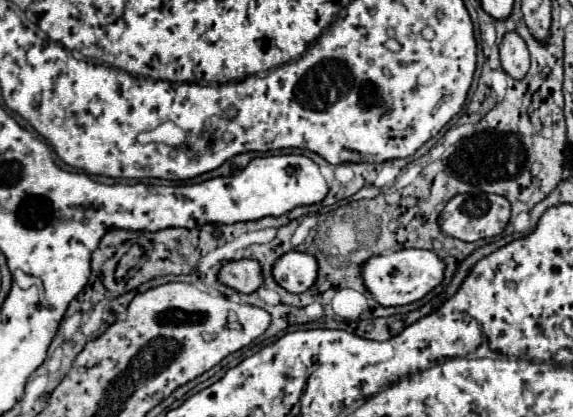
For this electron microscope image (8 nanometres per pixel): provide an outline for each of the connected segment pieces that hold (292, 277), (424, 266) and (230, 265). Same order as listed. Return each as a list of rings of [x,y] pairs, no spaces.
[[[291,250],[273,264],[275,282],[287,292],[299,294],[311,288],[317,278],[317,260],[311,254]]]
[[[397,250],[379,256],[371,256],[361,266],[361,278],[369,294],[381,306],[403,306],[421,300],[443,280],[445,264],[431,250]]]
[[[235,260],[235,262],[225,262],[219,270],[217,280],[237,292],[249,294],[261,288],[263,278],[261,278],[261,266],[257,260]]]

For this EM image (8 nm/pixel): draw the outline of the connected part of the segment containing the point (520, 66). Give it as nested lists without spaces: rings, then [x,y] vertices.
[[[507,32],[501,42],[503,70],[513,78],[523,78],[529,70],[529,50],[517,32]]]

